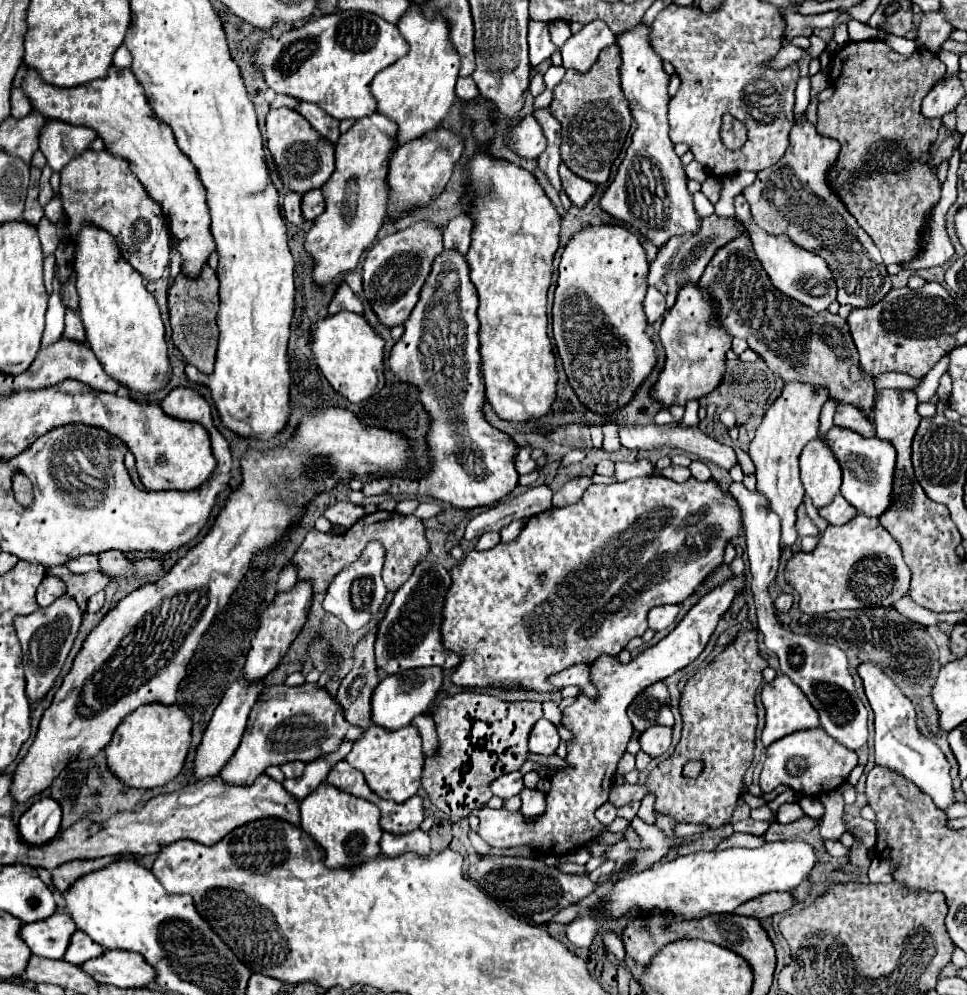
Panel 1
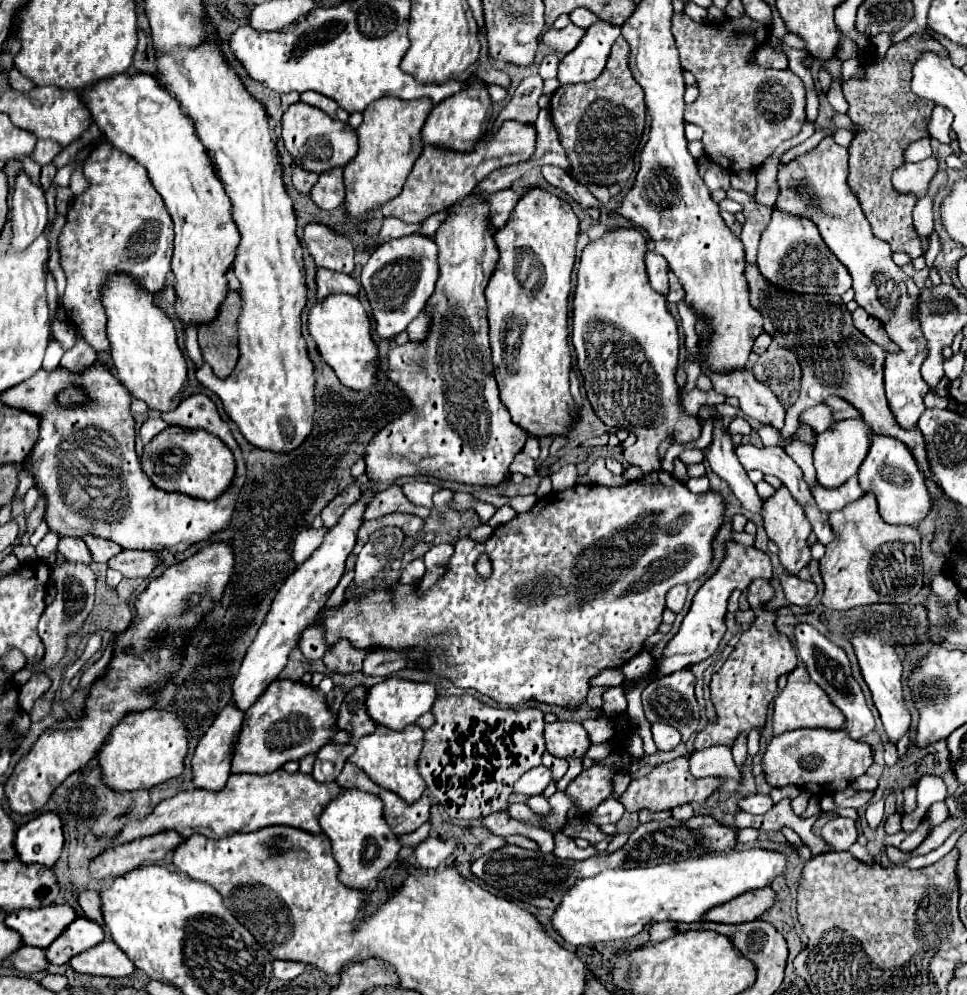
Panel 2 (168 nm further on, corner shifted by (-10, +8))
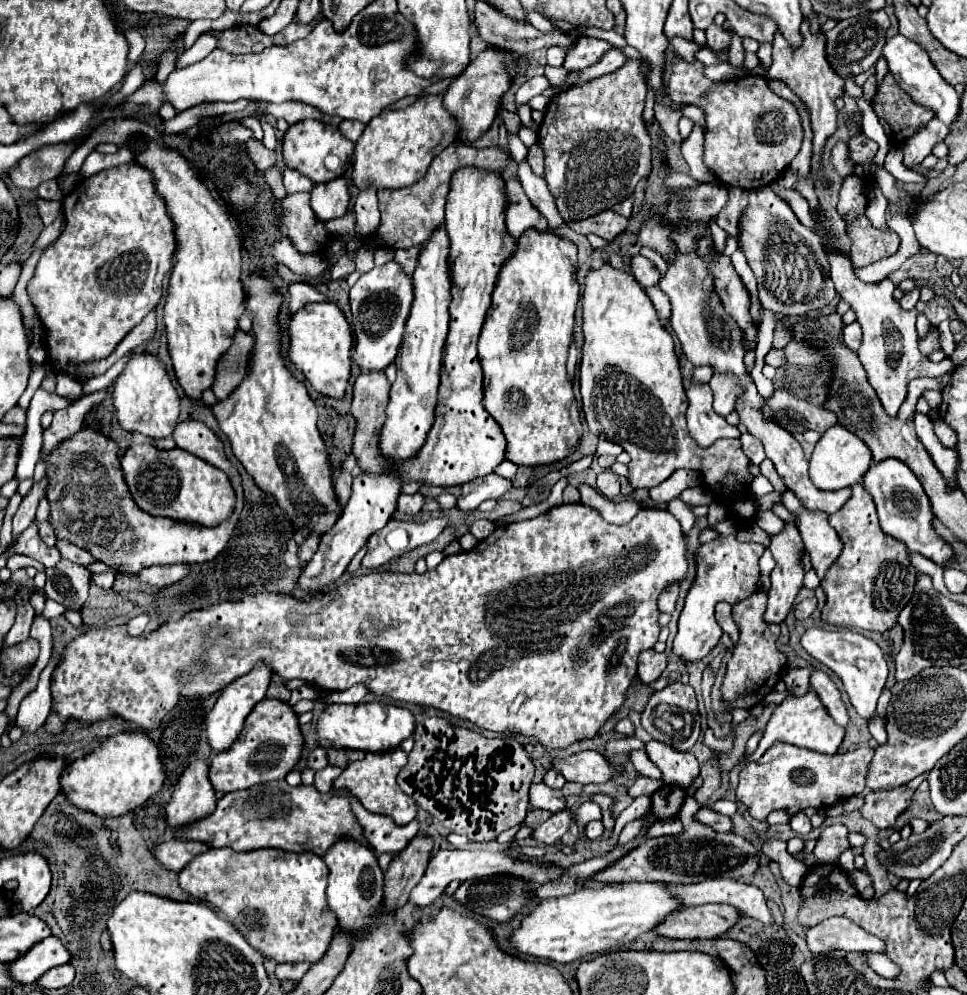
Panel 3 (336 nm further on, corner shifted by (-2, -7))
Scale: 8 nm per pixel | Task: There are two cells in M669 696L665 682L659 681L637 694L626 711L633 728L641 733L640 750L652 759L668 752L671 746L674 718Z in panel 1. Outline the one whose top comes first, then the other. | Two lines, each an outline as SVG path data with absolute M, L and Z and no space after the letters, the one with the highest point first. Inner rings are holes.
M663 681L651 684L637 694L626 711L633 728L643 733L653 725L673 727L674 718L669 707L669 696Z
M653 725L647 728L638 739L640 750L651 756L652 759L662 756L671 746L671 730L672 728L663 725Z

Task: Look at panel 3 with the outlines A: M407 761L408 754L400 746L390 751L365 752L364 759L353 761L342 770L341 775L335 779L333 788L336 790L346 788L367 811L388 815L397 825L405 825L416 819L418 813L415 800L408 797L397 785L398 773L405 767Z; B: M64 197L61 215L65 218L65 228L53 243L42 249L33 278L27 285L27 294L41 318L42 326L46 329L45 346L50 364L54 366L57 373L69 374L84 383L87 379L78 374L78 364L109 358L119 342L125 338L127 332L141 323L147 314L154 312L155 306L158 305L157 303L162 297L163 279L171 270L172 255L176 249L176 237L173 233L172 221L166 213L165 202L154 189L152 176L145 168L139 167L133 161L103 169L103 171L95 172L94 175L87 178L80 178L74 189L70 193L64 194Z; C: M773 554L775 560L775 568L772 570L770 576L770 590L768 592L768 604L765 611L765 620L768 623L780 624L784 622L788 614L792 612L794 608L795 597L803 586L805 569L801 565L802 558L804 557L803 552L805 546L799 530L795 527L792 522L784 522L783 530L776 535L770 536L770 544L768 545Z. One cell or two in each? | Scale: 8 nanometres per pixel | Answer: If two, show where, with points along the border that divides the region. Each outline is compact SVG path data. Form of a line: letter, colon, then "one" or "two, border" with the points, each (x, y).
A: one
B: one
C: one

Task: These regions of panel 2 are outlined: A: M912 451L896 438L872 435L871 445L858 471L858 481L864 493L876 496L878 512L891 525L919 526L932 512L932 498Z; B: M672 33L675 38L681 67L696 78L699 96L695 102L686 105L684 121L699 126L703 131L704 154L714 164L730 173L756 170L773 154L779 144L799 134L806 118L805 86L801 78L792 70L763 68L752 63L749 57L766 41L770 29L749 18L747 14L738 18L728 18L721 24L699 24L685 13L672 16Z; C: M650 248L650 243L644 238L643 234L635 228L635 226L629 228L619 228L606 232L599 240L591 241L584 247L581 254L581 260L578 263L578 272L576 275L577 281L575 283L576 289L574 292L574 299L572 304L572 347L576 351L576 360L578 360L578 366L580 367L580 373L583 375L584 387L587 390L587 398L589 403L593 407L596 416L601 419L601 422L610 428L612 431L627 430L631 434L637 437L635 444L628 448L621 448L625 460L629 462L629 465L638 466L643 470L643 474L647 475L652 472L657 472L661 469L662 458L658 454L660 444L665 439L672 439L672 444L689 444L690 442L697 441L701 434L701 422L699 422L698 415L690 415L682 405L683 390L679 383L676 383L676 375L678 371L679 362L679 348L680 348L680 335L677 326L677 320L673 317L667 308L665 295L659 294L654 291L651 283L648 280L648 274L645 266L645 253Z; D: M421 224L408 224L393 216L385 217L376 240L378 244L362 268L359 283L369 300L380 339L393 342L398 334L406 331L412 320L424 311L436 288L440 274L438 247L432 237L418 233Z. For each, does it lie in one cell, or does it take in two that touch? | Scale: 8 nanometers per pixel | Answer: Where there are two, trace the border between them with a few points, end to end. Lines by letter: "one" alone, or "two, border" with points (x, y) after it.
A: one
B: one
C: one
D: two, border (417, 233), (412, 232), (407, 235), (391, 238), (377, 245)

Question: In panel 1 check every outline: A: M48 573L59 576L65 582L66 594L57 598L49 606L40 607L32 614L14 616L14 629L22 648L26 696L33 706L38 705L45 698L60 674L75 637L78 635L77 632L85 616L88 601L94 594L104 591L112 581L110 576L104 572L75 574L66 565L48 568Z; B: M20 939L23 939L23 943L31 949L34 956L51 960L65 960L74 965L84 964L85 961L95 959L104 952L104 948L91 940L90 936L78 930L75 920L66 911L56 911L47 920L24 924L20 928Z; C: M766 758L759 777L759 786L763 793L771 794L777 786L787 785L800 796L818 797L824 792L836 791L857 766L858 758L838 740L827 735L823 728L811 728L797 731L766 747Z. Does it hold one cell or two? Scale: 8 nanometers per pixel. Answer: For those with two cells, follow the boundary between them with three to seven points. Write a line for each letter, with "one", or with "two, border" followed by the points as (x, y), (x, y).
A: two, border (66, 592), (75, 601), (84, 612)
B: two, border (77, 929), (70, 937), (62, 959)
C: one

